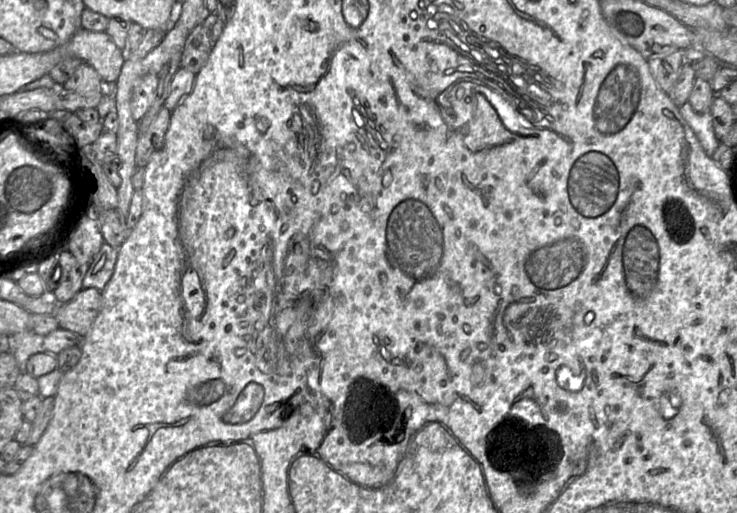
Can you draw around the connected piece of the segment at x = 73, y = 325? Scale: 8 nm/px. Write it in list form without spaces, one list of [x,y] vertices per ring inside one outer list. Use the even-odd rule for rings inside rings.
[[[88,288],[79,291],[69,302],[58,305],[56,307],[56,310],[54,311],[54,314],[49,315],[54,315],[54,317],[57,319],[59,323],[60,328],[70,330],[75,334],[77,334],[78,336],[84,337],[89,332],[94,321],[99,315],[101,307],[102,307],[102,292],[96,288]]]

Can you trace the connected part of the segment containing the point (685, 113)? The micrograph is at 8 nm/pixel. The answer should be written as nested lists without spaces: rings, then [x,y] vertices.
[[[687,101],[680,108],[680,113],[692,128],[701,146],[709,157],[712,157],[721,144],[715,135],[711,112],[698,113]]]

